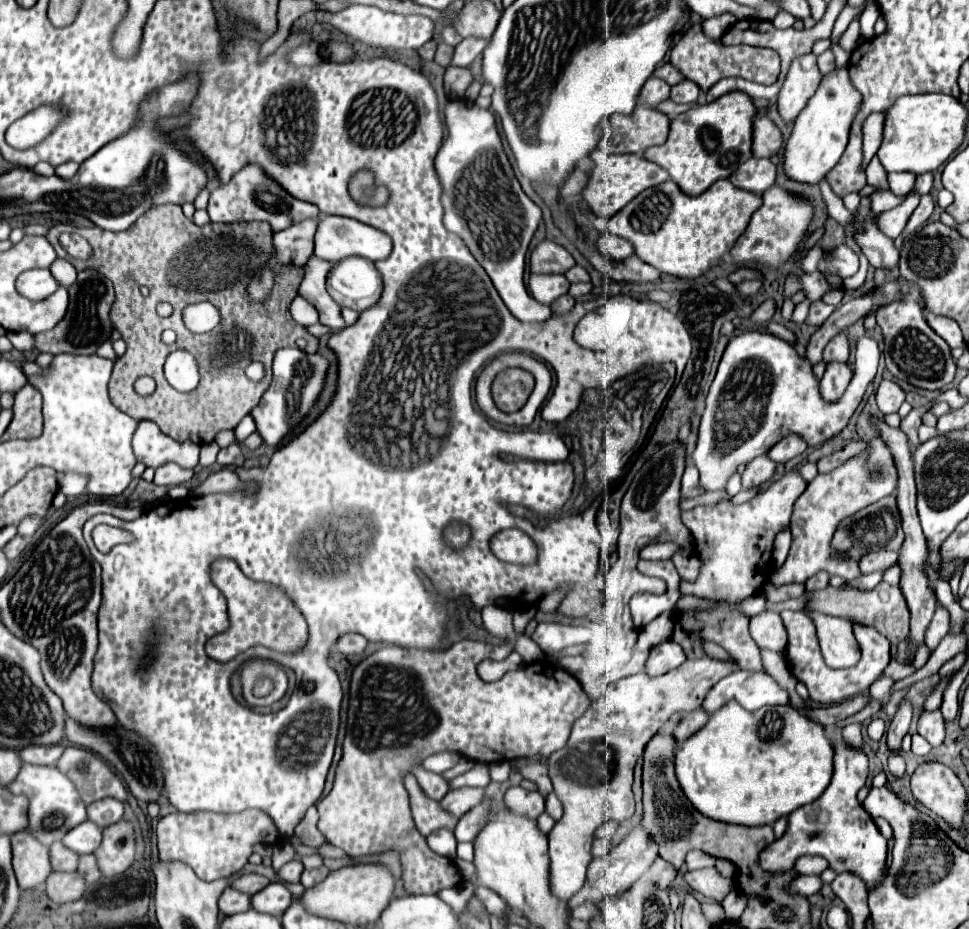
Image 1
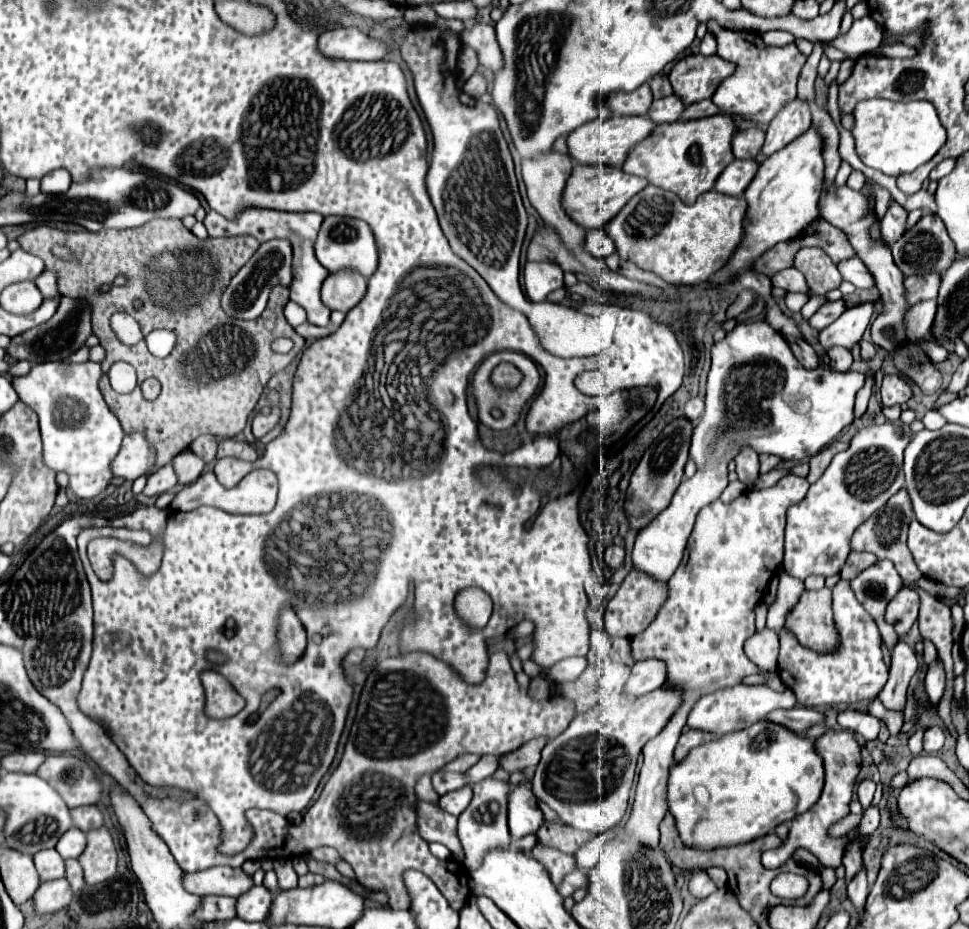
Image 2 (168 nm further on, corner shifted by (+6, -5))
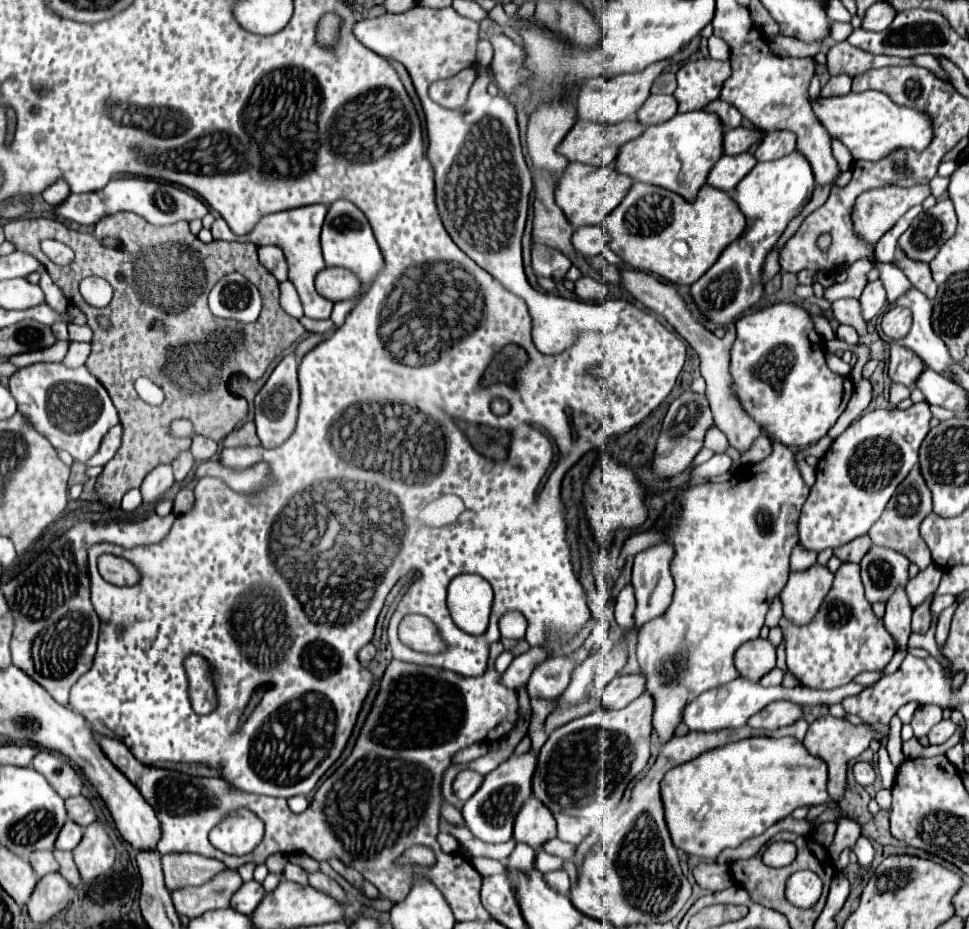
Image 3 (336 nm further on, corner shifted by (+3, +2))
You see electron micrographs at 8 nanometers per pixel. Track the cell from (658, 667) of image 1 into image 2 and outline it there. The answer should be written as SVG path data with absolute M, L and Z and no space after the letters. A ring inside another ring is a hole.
M648 659L648 661L638 661L630 677L624 685L624 695L628 697L640 697L646 695L654 689L658 689L666 681L666 665L658 659Z

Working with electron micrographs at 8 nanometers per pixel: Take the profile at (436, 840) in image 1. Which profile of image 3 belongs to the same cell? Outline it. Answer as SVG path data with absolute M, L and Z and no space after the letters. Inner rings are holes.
M439 832L437 842L439 842L443 852L457 852L459 850L459 842L451 834L447 834L447 832Z

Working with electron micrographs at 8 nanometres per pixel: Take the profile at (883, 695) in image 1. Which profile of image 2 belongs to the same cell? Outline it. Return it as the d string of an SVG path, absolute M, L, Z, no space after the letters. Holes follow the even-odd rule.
M876 561L872 567L862 571L852 581L856 599L860 605L874 617L882 639L886 641L888 649L892 649L898 641L898 635L892 625L886 623L884 613L890 599L898 593L898 589L904 587L902 577L898 577L898 571L894 569L892 561Z

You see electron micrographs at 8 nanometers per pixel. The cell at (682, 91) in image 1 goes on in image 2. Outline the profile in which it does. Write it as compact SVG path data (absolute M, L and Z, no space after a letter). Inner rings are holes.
M676 95L662 97L662 99L652 101L652 105L648 109L648 119L652 123L656 123L656 125L678 121L680 115L682 115L682 109L684 109L684 105L682 105L682 101Z

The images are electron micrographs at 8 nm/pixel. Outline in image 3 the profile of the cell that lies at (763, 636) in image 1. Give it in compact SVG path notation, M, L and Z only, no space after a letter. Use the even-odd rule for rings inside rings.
M755 638L739 646L737 650L737 668L741 670L741 678L761 680L775 666L775 646L769 638Z

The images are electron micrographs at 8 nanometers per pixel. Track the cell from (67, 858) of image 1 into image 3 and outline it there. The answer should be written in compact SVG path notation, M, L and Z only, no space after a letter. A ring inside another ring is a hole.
M37 850L37 852L33 852L29 856L29 862L31 862L31 866L33 866L33 870L35 870L35 874L39 878L43 878L49 872L59 870L59 864L57 864L57 860L53 856L53 850Z

